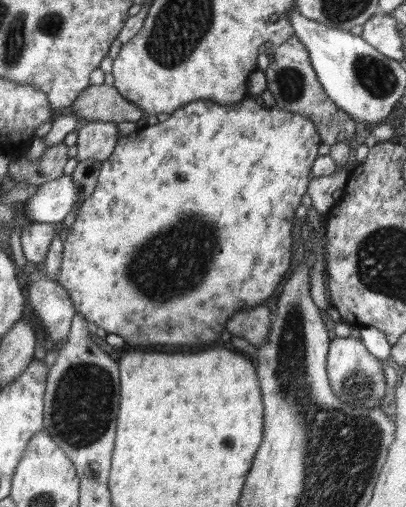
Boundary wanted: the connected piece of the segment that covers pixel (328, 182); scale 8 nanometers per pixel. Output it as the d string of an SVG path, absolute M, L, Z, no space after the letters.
M340 168L332 175L314 176L309 181L307 194L311 197L314 209L319 213L328 214L335 205L332 193L337 189L344 189L349 174L349 169Z

